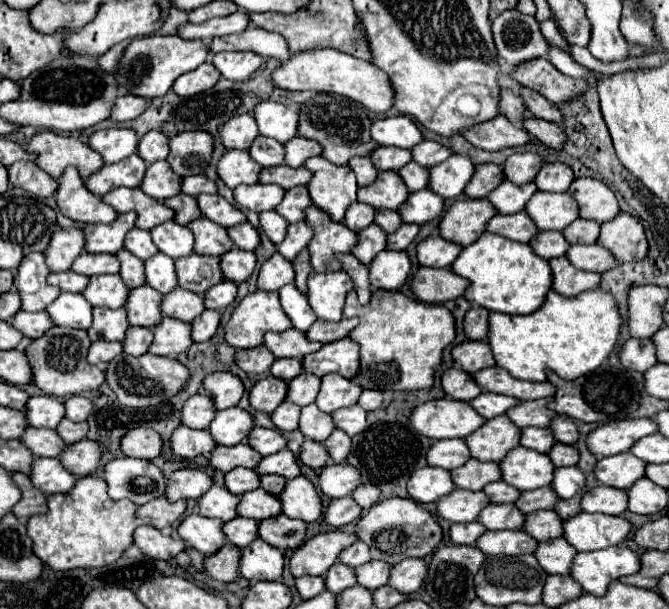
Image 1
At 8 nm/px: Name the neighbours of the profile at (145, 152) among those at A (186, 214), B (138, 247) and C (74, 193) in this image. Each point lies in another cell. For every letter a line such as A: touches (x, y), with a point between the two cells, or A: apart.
A: apart
B: apart
C: apart

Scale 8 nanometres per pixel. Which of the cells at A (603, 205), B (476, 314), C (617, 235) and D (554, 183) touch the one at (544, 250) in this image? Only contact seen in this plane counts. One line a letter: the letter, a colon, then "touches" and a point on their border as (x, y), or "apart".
A: apart
B: apart
C: apart
D: apart

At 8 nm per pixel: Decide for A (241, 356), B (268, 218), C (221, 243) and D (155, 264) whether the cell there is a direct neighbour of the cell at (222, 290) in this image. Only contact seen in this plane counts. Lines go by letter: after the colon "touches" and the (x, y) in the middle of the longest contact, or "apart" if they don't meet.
A: apart
B: apart
C: apart
D: apart

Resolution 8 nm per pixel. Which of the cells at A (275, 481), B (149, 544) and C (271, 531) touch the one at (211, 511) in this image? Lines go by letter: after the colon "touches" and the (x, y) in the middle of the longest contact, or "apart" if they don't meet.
A: apart
B: apart
C: apart

